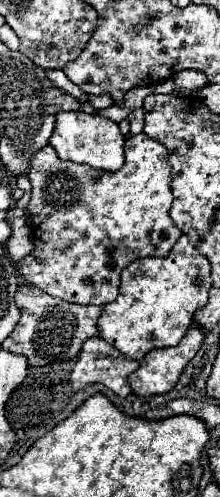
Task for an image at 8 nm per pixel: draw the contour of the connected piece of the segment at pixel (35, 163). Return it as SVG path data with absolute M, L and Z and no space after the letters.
M145 133L125 139L125 165L115 173L95 171L89 165L61 161L51 145L45 145L31 159L29 181L31 201L29 215L33 223L33 251L17 263L23 279L41 291L69 303L81 305L107 305L117 297L119 275L137 257L165 257L175 245L181 231L169 217L173 203L167 163L167 149L149 139Z

